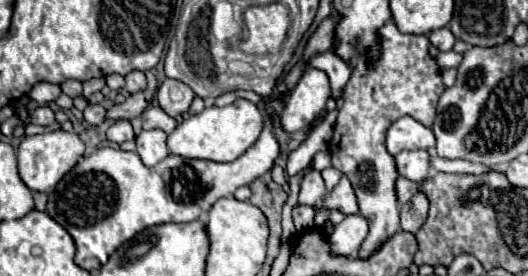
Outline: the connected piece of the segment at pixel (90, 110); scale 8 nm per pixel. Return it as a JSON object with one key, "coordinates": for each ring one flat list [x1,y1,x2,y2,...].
{"coordinates":[[89,104,89,106,85,108,85,112,83,112,83,114,85,114,85,120,87,120,89,124,95,124,95,126,97,126,97,124,101,124,101,122,105,120,105,108,103,108,103,106,99,106,99,104,95,104,95,106,91,106,91,104]]}

